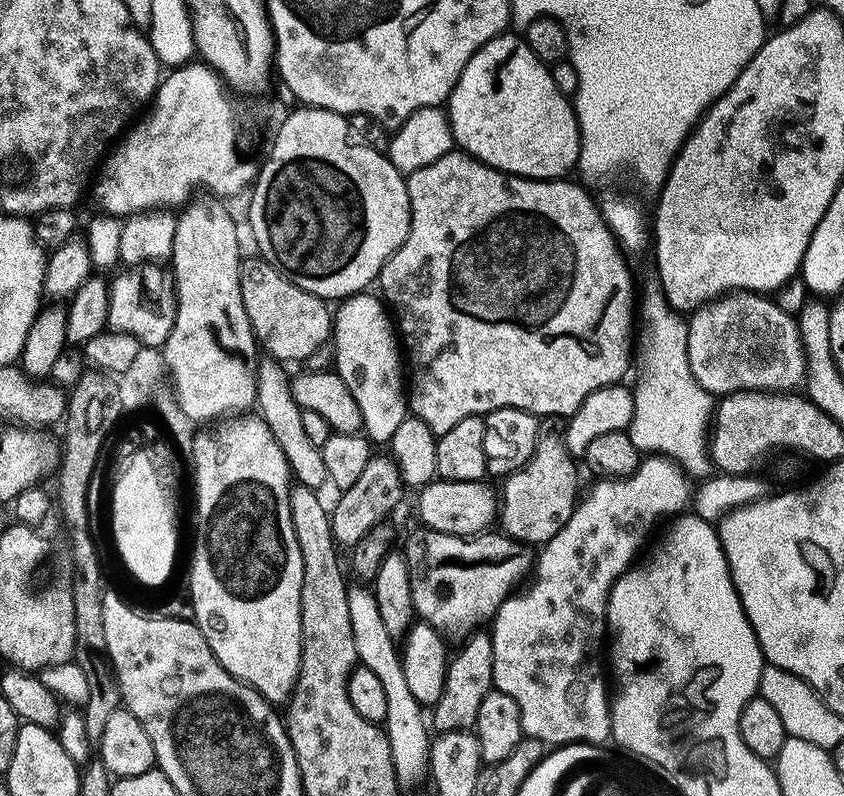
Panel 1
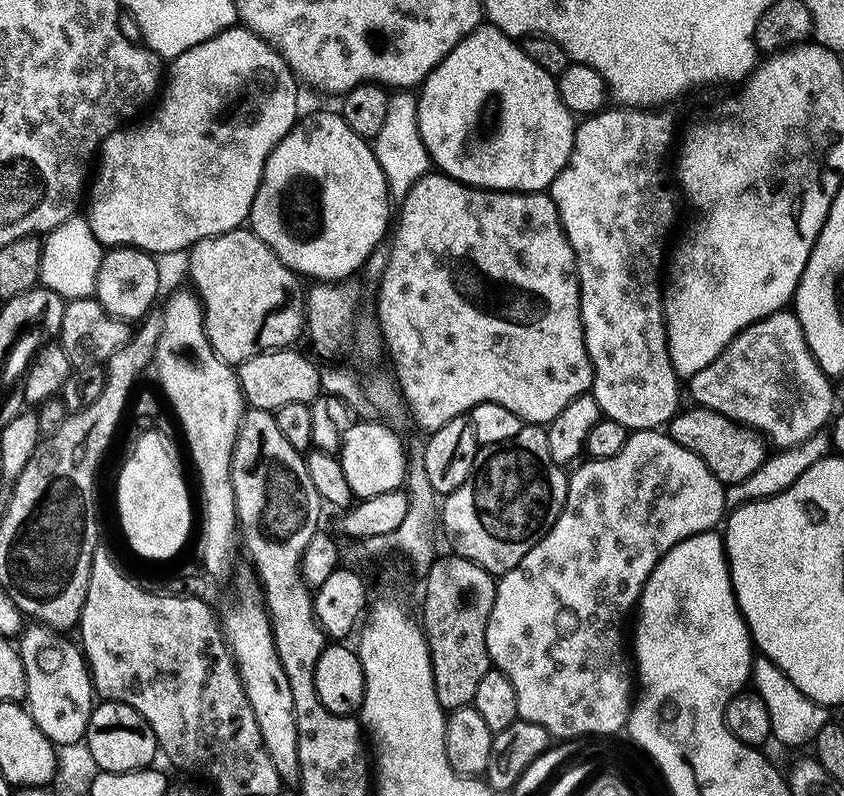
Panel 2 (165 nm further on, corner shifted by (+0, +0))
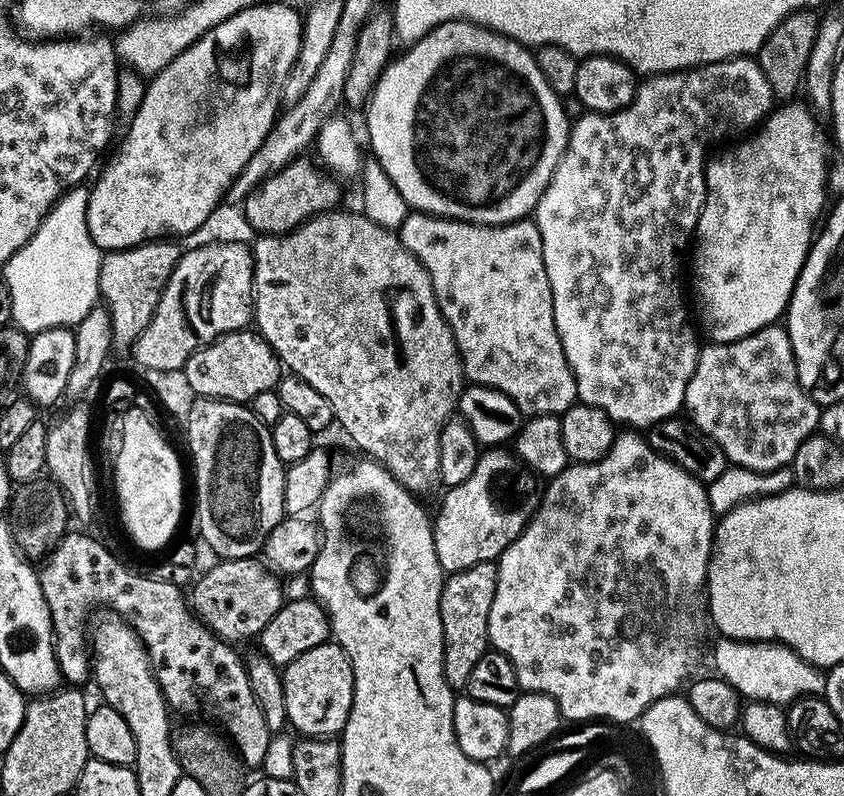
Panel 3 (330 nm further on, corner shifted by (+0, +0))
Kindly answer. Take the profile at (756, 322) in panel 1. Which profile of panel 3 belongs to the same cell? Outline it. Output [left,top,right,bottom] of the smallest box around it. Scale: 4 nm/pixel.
[683,326,822,472]

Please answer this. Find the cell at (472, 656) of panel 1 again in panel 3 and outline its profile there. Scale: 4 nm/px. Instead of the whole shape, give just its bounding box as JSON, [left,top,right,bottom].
[440,560,498,690]

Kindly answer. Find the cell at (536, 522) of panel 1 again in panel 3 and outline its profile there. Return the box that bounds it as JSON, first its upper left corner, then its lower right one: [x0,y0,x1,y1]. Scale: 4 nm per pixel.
[434,446,542,573]

